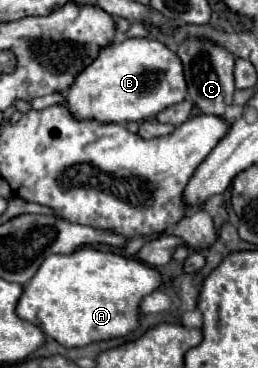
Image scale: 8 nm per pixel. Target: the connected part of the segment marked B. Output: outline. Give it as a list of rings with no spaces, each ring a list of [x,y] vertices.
[[[128,38],[122,44],[110,44],[108,48],[104,48],[98,54],[98,58],[82,74],[76,76],[76,82],[64,96],[66,96],[66,106],[80,120],[94,118],[100,122],[126,124],[130,120],[140,122],[146,118],[154,118],[164,108],[182,102],[186,98],[186,80],[184,80],[182,62],[178,60],[176,52],[168,50],[162,42],[154,38]]]

